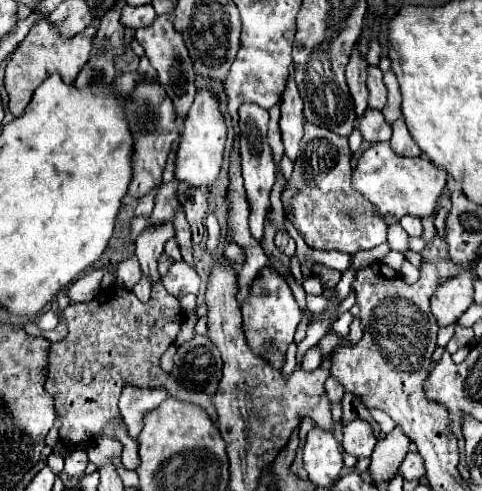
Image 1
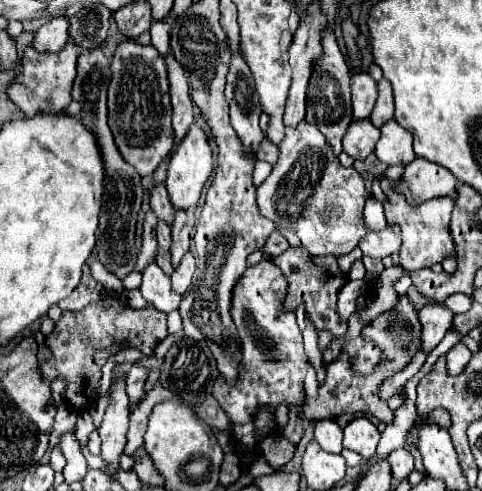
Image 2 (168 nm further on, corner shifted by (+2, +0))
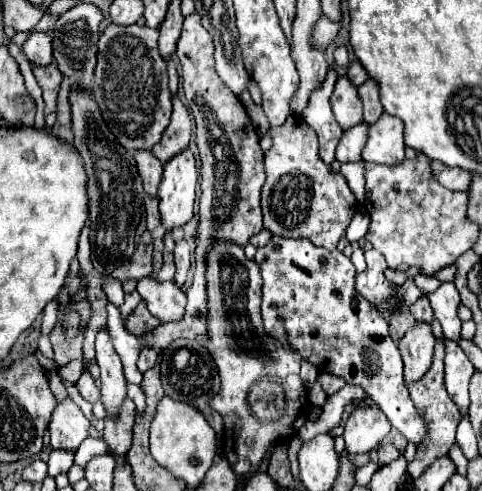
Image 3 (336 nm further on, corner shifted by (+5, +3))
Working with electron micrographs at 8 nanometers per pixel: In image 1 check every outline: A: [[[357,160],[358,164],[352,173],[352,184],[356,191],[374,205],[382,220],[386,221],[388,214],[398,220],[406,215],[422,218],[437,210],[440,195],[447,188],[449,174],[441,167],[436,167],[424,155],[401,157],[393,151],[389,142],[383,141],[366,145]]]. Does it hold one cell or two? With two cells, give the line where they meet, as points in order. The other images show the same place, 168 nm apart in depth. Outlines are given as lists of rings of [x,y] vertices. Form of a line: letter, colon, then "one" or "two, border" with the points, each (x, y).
A: one

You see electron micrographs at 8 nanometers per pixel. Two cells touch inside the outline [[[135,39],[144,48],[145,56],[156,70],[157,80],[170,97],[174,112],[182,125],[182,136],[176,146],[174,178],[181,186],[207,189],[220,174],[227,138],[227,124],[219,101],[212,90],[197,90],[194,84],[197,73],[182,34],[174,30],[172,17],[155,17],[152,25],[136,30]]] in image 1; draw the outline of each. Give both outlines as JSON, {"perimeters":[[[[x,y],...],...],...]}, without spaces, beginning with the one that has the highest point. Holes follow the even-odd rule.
{"perimeters":[[[[157,16],[149,27],[136,30],[135,39],[144,48],[145,56],[148,57],[158,74],[157,80],[162,84],[173,103],[178,121],[182,122],[188,116],[189,109],[194,103],[195,94],[197,94],[197,87],[194,84],[197,73],[190,54],[188,54],[188,48],[184,44],[182,34],[174,30],[172,17]]],[[[201,89],[195,94],[188,116],[181,122],[182,136],[176,146],[174,178],[181,186],[207,189],[218,178],[222,167],[222,156],[227,138],[227,124],[212,90]]]]}

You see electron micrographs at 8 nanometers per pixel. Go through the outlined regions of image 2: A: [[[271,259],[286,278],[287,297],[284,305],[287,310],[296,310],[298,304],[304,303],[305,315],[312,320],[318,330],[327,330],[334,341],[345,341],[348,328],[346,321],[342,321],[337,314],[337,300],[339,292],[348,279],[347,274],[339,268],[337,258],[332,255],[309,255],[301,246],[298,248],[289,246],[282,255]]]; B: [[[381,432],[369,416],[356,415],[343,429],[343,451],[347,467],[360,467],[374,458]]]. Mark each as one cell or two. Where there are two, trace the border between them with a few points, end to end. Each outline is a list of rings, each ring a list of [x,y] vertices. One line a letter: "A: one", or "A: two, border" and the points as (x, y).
A: one
B: two, border (343, 448), (355, 450), (367, 459)

